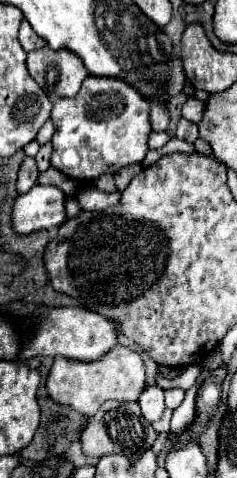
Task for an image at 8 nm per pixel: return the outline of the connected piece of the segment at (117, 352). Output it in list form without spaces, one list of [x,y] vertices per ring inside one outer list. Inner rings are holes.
[[[121,344],[113,346],[109,354],[103,354],[93,362],[79,362],[59,356],[55,358],[47,378],[49,396],[63,406],[71,406],[75,412],[87,418],[93,416],[99,410],[99,406],[107,400],[119,400],[119,402],[137,400],[143,386],[145,386],[145,366],[141,354]]]

